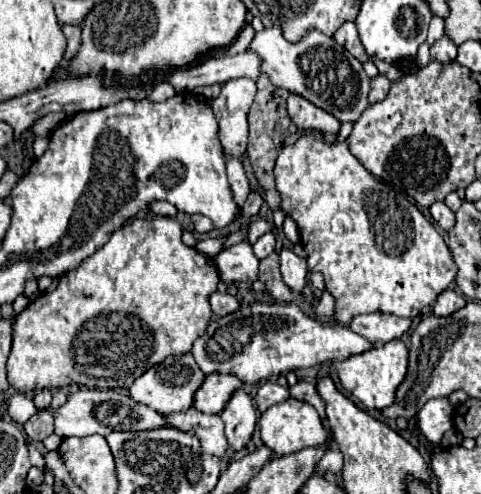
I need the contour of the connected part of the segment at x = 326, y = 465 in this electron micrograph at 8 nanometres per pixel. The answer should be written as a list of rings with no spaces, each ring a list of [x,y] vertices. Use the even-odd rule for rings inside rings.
[[[332,447],[332,449],[328,449],[328,451],[324,453],[324,457],[318,461],[318,465],[316,465],[316,469],[314,469],[312,475],[324,475],[324,473],[328,473],[328,471],[340,473],[340,469],[342,469],[342,453],[340,453],[336,447]]]

